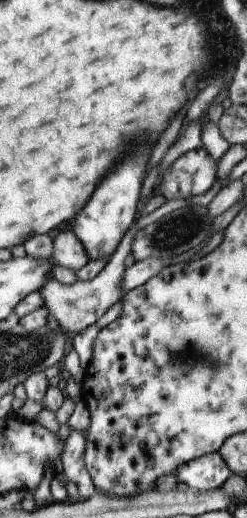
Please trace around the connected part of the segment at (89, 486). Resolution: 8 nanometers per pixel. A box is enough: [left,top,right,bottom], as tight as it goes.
[61,430,96,500]

